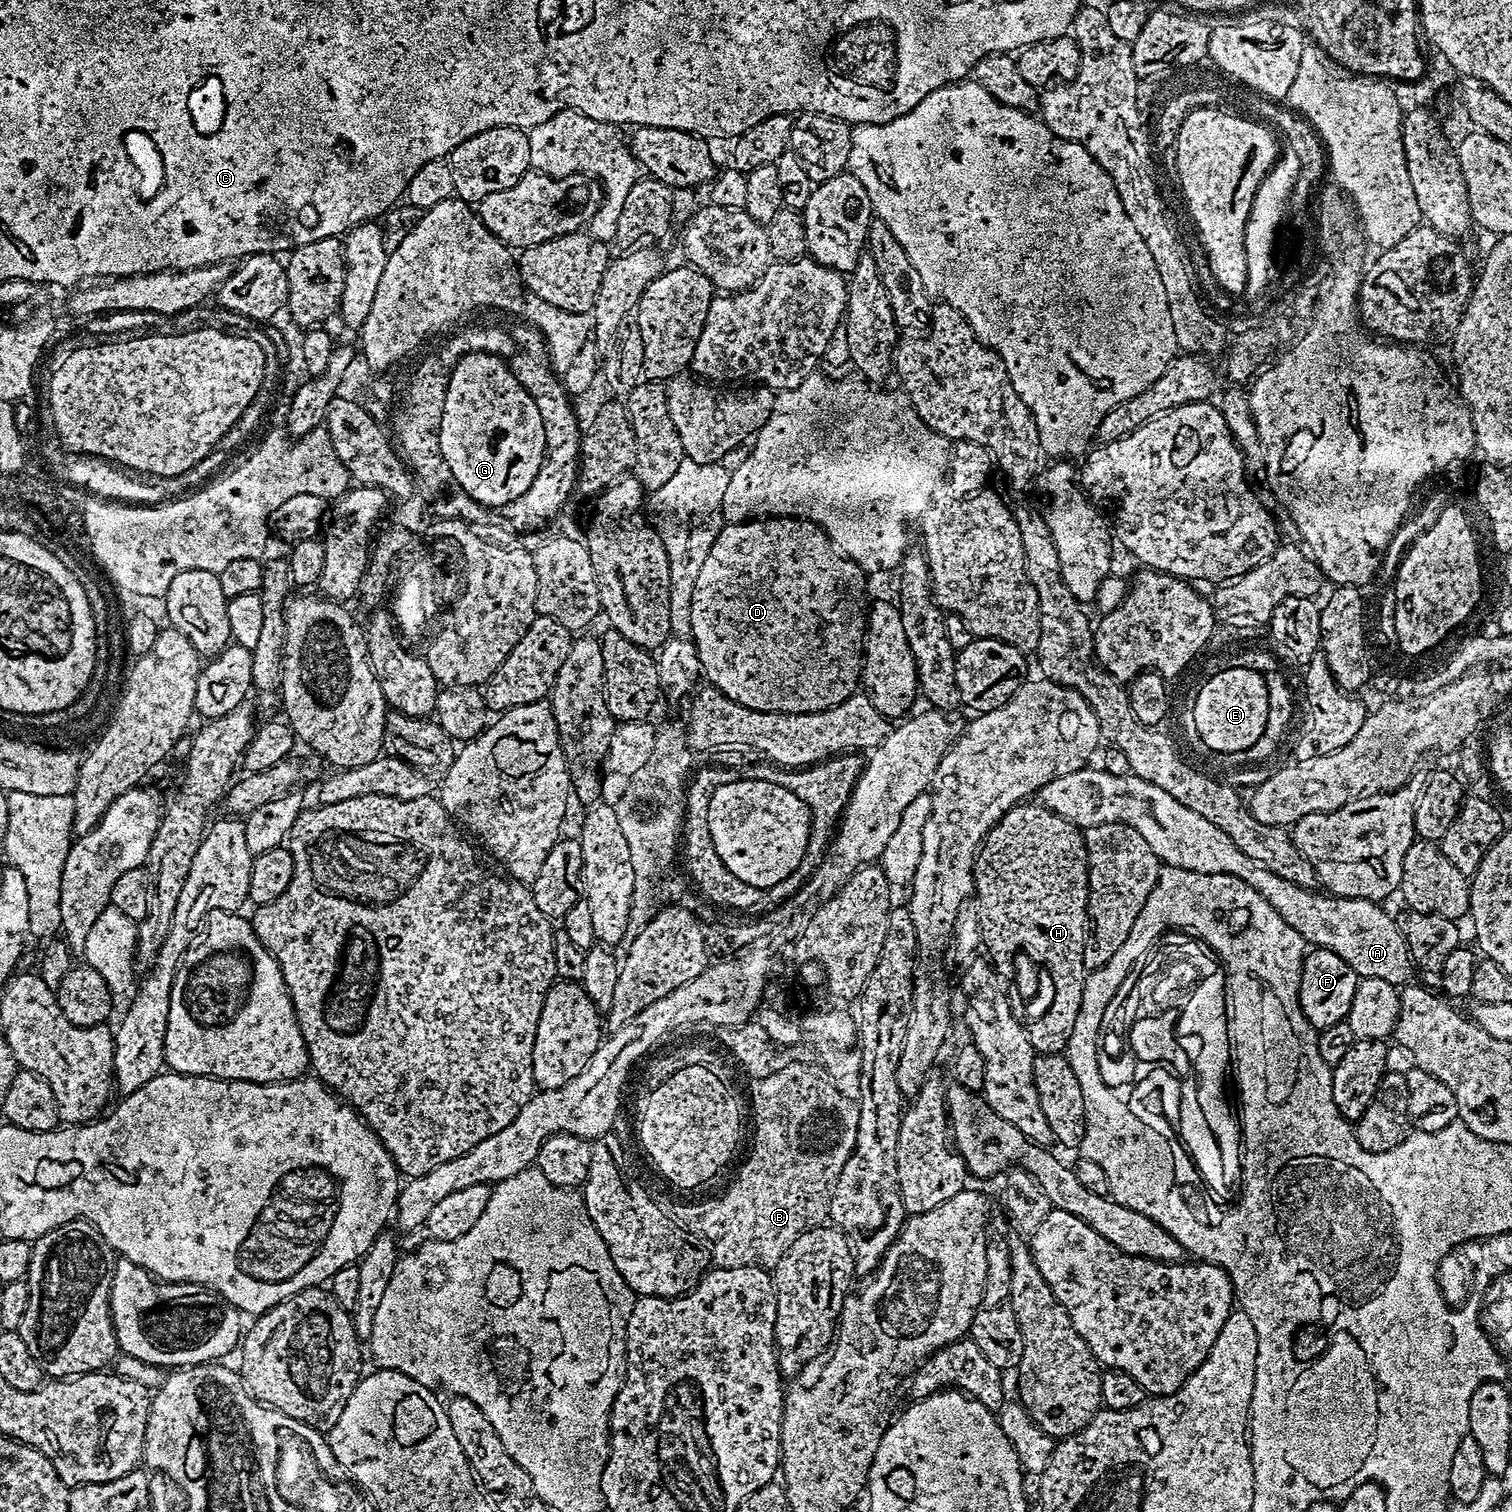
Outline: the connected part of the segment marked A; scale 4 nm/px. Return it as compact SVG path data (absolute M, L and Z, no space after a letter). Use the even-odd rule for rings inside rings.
M1103 768L1071 772L1048 782L1032 797L1032 802L1066 818L1077 828L1119 824L1134 829L1150 846L1161 865L1194 870L1195 873L1228 874L1245 882L1262 896L1284 922L1298 932L1307 945L1330 950L1357 974L1357 977L1384 980L1395 988L1407 985L1414 965L1406 950L1399 923L1377 901L1346 899L1330 894L1314 894L1300 888L1293 879L1266 870L1247 858L1218 826L1171 797L1166 790L1137 776L1114 775Z

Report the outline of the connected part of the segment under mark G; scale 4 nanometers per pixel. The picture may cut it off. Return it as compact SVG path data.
M485 352L466 354L452 368L442 406L439 438L440 456L451 479L456 479L455 487L470 499L495 510L503 509L503 504L504 507L511 505L518 494L523 494L530 482L534 482L534 474L538 474L538 466L544 461L546 430L542 430L542 418L538 415L538 406L534 406L534 398L530 398L501 357Z

